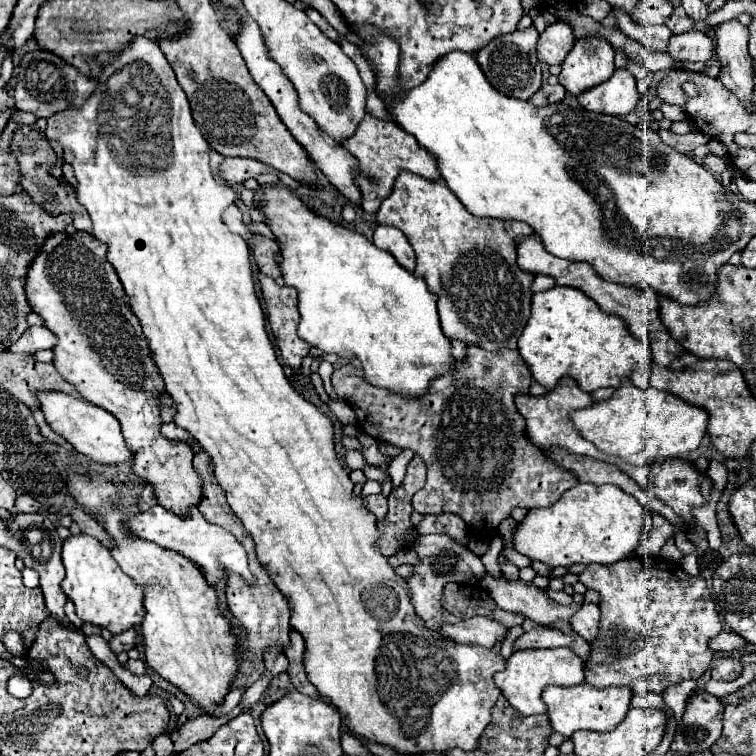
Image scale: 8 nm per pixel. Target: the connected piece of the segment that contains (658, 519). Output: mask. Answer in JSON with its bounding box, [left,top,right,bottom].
[639,514,677,556]

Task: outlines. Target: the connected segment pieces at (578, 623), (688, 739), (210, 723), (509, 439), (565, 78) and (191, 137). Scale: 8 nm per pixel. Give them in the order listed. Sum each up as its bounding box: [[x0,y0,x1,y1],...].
[[571,602,599,642],[671,690,723,754],[171,706,243,754],[331,346,577,532],[559,36,613,96],[47,36,505,754]]

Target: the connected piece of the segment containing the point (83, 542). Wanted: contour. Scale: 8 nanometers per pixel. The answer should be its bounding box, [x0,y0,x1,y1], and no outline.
[61,534,143,636]

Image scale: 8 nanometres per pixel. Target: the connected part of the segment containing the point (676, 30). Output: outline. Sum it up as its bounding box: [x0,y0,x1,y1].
[665,6,693,34]

